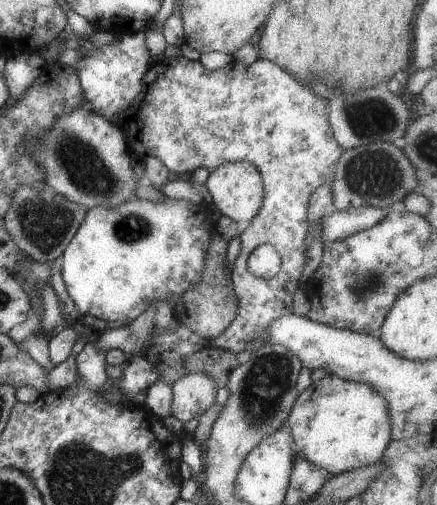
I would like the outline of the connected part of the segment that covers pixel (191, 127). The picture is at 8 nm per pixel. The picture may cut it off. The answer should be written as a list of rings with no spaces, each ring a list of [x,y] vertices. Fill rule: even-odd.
[[[178,56],[177,58],[164,58],[158,63],[150,66],[144,77],[142,78],[143,91],[140,92],[139,97],[132,103],[131,108],[124,110],[116,121],[127,135],[129,141],[129,155],[134,158],[138,158],[142,161],[148,156],[156,156],[161,159],[163,164],[172,173],[193,173],[198,167],[207,167],[210,171],[216,169],[219,165],[226,162],[239,162],[249,161],[253,163],[262,174],[264,199],[256,217],[250,221],[248,227],[240,234],[241,252],[239,253],[231,270],[231,280],[233,281],[233,288],[239,303],[236,317],[232,320],[232,323],[224,330],[224,333],[217,338],[209,341],[208,345],[214,346],[223,350],[234,352],[235,354],[241,351],[255,352],[259,347],[266,345],[267,343],[267,327],[275,319],[289,316],[293,313],[293,295],[296,290],[303,288],[303,283],[300,279],[305,266],[305,254],[306,251],[306,235],[308,235],[308,223],[306,212],[308,209],[309,199],[312,192],[315,192],[320,186],[326,183],[330,183],[332,179],[333,169],[335,163],[340,159],[341,153],[344,153],[343,147],[335,140],[333,131],[329,122],[329,101],[326,98],[318,96],[308,86],[302,85],[294,76],[291,76],[285,69],[282,69],[279,65],[272,63],[268,60],[263,60],[258,57],[257,61],[251,66],[244,66],[244,64],[232,61],[224,69],[217,69],[216,71],[210,71],[206,69],[200,60],[190,60],[184,56]],[[262,244],[272,244],[281,256],[282,272],[278,277],[274,279],[264,280],[263,278],[256,277],[249,272],[248,259],[254,249]]]

